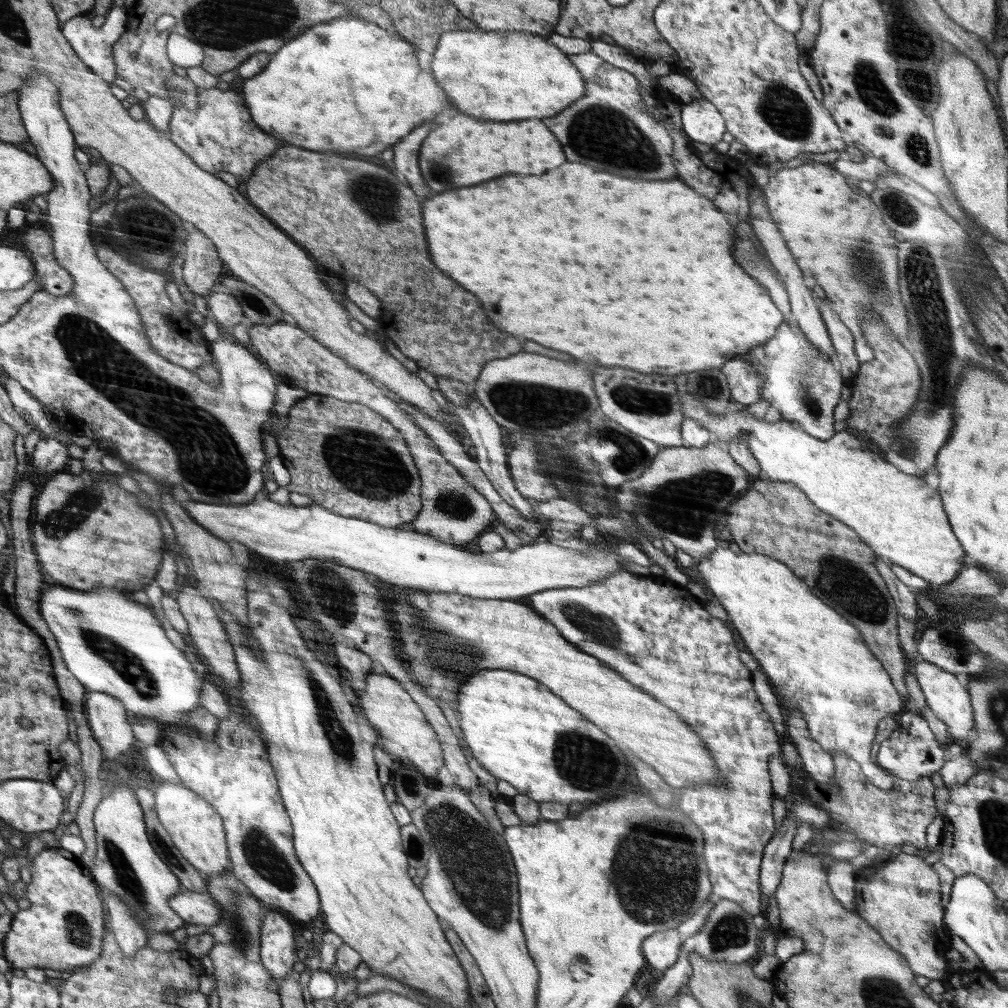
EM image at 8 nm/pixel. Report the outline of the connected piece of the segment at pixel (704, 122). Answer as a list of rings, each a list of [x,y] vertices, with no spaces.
[[[705,97],[684,105],[683,127],[686,135],[706,149],[720,142],[722,135],[727,132],[722,113]]]

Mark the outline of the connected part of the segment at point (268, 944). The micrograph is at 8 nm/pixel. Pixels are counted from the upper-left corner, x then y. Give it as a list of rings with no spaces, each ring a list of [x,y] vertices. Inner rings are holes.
[[[269,909],[263,926],[263,965],[279,984],[286,974],[290,974],[296,964],[294,952],[294,930],[286,920],[286,914],[279,910]]]

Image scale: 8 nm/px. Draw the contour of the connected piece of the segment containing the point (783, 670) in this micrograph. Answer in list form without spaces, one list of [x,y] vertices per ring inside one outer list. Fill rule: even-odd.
[[[723,544],[698,562],[699,573],[707,582],[710,595],[724,606],[744,644],[760,662],[776,694],[782,696],[780,701],[782,706],[786,706],[785,716],[790,711],[800,711],[811,737],[826,752],[844,753],[852,757],[872,784],[890,790],[894,782],[892,774],[874,763],[870,755],[878,722],[888,714],[898,712],[905,703],[890,673],[867,647],[861,632],[836,610],[824,604],[788,565],[774,557],[764,556],[762,552],[742,552],[736,553]]]

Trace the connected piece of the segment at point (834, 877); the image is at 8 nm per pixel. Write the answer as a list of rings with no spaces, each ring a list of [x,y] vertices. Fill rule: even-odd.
[[[845,859],[827,868],[827,884],[839,903],[854,912],[856,908],[855,884],[859,877],[858,870]]]

